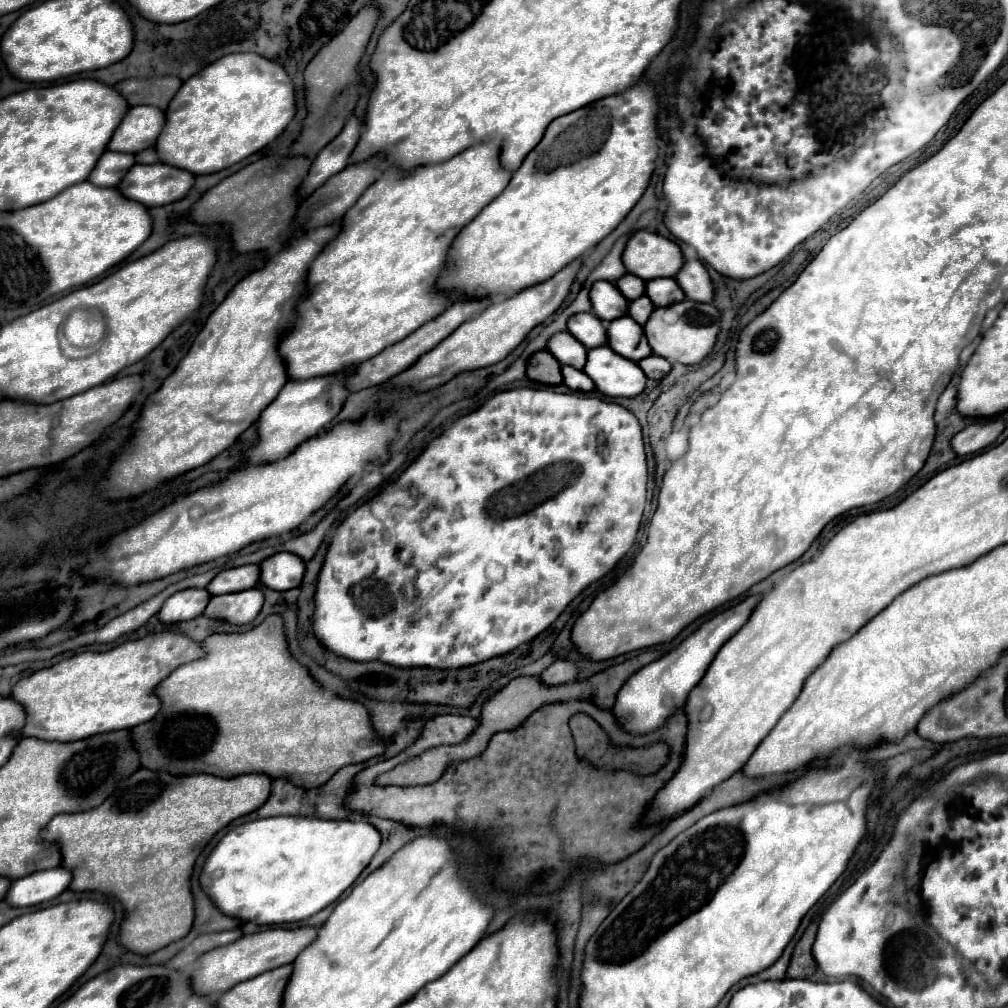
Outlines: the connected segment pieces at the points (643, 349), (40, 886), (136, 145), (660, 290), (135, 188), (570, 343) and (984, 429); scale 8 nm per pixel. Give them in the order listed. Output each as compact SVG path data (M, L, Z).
M628 315L614 319L606 335L608 335L608 345L612 347L612 351L616 351L618 355L630 361L640 361L652 355L642 327Z
M64 867L38 871L38 873L32 873L28 877L12 881L4 901L12 907L38 905L38 903L50 901L56 895L60 895L68 887L70 881L72 881L72 875Z
M130 107L108 141L108 151L138 153L156 143L164 127L164 113L158 107Z
M650 279L646 283L644 295L648 295L652 299L654 307L668 307L672 303L686 299L684 291L678 287L678 283L674 279Z
M164 163L134 165L116 189L144 207L160 207L182 199L194 183L194 175Z
M568 331L562 333L554 333L548 343L546 349L562 363L562 365L570 365L576 369L582 369L586 363L586 347L582 343L578 343L578 339L574 339L572 335L568 335Z
M986 421L986 423L974 423L966 427L964 431L956 433L950 441L950 447L956 455L970 455L984 447L988 447L1004 429L1002 421Z

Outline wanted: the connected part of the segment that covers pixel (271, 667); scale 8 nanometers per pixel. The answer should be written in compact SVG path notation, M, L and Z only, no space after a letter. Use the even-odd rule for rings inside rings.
M280 615L266 617L246 633L214 633L200 645L204 647L206 657L172 671L172 675L158 683L156 697L164 707L164 715L168 715L168 711L196 711L196 715L212 715L220 727L232 731L232 735L224 739L224 755L216 755L216 763L204 767L204 773L216 777L264 773L270 779L282 777L296 787L312 789L324 785L340 767L364 763L384 753L384 745L376 739L366 707L328 693L308 675L306 667L292 659Z

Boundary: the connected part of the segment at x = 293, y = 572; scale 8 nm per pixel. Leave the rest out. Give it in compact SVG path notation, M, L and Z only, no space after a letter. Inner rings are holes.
M274 553L260 563L260 585L274 591L288 591L302 583L304 561L294 553Z

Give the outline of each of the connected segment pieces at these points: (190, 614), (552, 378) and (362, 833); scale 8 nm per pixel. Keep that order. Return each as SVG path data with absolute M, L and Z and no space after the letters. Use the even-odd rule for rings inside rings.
M184 589L168 597L158 611L158 619L164 625L180 623L180 621L190 621L198 615L202 615L204 607L210 601L210 593L206 589Z
M536 351L526 363L526 377L544 385L562 383L560 363L548 351Z
M268 817L268 819L256 819L256 821L250 821L250 823L234 827L232 831L228 831L220 839L220 843L212 849L212 853L204 861L204 867L200 871L200 889L228 917L236 917L236 919L242 919L242 921L254 921L258 925L298 923L298 921L304 921L304 919L312 917L314 913L322 911L330 903L334 903L358 879L358 875L370 863L370 859L378 851L378 847L380 847L380 833L376 831L374 825L364 823L364 821L324 821L324 819L314 819L314 817L308 817L308 819L302 819L302 817Z

